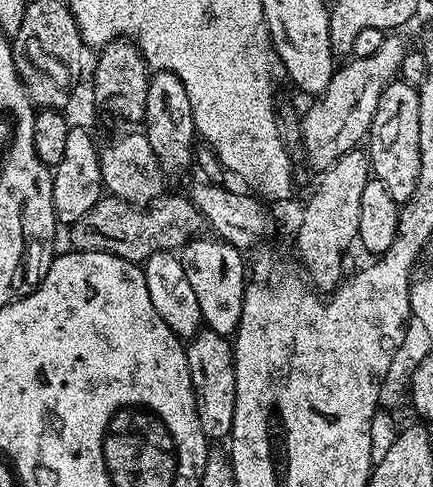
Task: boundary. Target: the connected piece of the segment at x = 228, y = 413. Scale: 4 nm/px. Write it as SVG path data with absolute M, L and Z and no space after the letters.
M205 327L189 338L186 345L186 362L194 388L196 415L200 419L200 431L211 442L218 443L230 437L232 419L236 411L236 371L234 370L234 346L216 331Z

